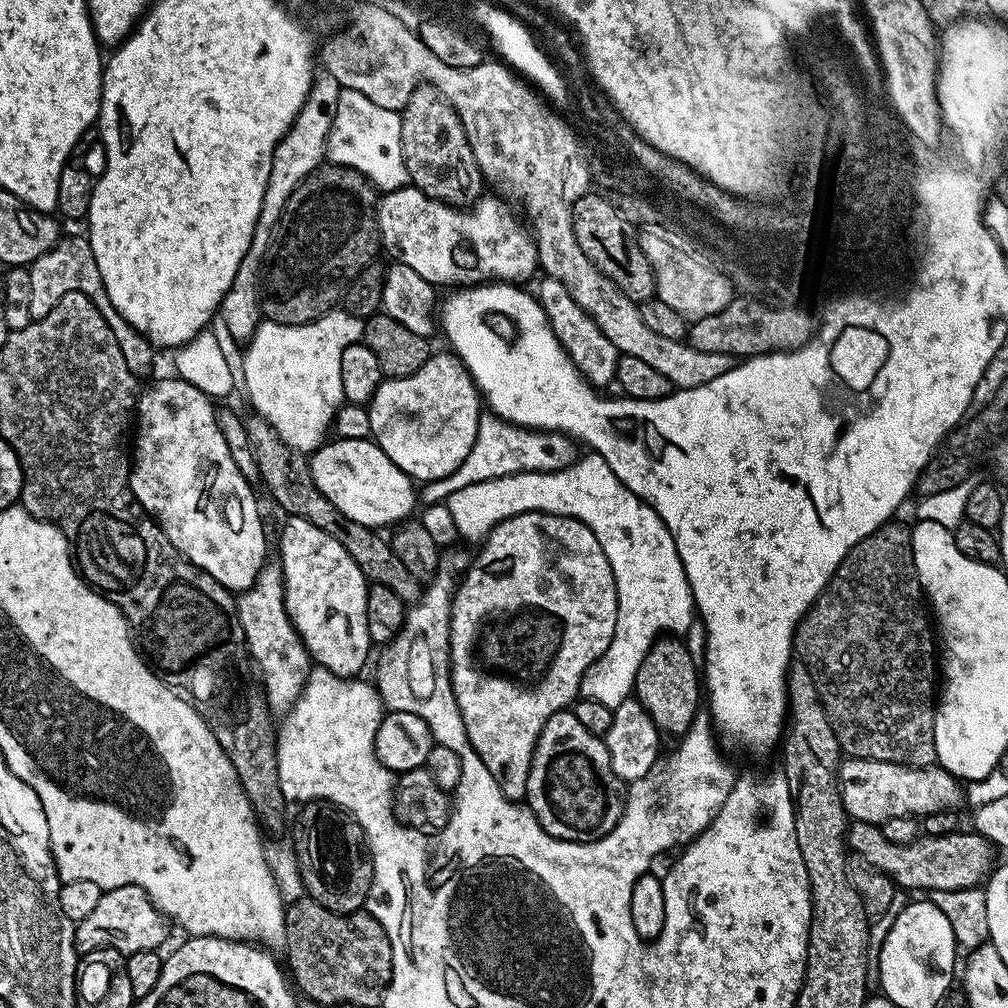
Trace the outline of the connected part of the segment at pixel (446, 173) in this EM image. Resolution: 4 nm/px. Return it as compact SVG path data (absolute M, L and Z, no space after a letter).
M420 85L412 92L404 109L401 109L402 122L402 154L406 162L409 183L416 187L431 200L442 201L452 207L471 206L483 195L484 179L477 166L473 151L470 150L464 127L457 114L443 99L432 85Z

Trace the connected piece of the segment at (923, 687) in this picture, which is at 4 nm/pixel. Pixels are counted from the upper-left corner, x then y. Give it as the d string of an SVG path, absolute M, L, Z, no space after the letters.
M896 523L884 524L877 532L862 538L862 542L858 542L848 551L846 558L837 566L836 572L830 578L830 582L820 591L820 597L796 627L794 656L799 663L806 666L806 670L810 670L810 678L814 678L814 686L826 710L826 718L838 738L840 751L845 757L881 760L886 763L901 764L904 767L926 768L936 764L934 722L938 703L938 644L934 639L934 628L930 623L930 612L926 607L924 590L920 587L920 579L914 566L912 533L907 527L903 528Z

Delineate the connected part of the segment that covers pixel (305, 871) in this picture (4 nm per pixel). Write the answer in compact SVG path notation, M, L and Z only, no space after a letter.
M309 800L299 809L291 847L300 869L304 890L326 910L347 914L359 912L367 905L372 885L372 862L368 855L364 832L352 813L326 800Z

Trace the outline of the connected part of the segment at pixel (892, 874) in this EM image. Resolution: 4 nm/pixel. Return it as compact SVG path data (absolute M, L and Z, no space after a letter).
M853 821L846 837L849 849L858 852L869 867L887 874L897 887L910 890L958 890L983 885L992 873L996 860L993 845L978 833L957 830L949 835L921 835L910 844L890 842L879 825Z

